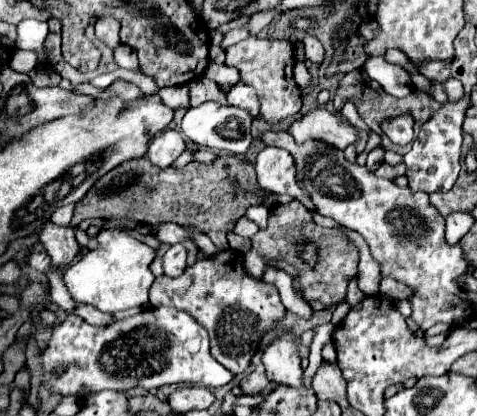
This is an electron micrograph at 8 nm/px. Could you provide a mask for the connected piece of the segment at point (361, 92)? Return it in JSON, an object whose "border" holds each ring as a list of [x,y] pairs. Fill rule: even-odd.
{"border":[[[356,68],[356,70],[348,72],[348,74],[342,78],[340,90],[338,90],[336,96],[334,96],[334,106],[336,106],[336,110],[340,110],[346,100],[352,100],[352,102],[356,104],[356,108],[358,108],[358,114],[360,114],[360,116],[364,118],[364,122],[368,124],[368,128],[374,130],[376,134],[380,134],[382,146],[384,146],[384,148],[392,148],[392,150],[396,150],[396,152],[404,152],[404,148],[400,148],[400,146],[396,146],[396,144],[384,140],[384,132],[380,130],[380,122],[386,120],[386,118],[390,118],[390,116],[404,114],[404,112],[410,112],[410,114],[414,116],[414,122],[426,122],[426,120],[428,120],[428,106],[438,106],[438,102],[436,102],[432,96],[428,96],[428,94],[412,94],[412,96],[408,96],[408,98],[396,98],[396,96],[386,94],[378,82],[374,82],[374,80],[368,78],[368,74],[364,72],[364,68]]]}

